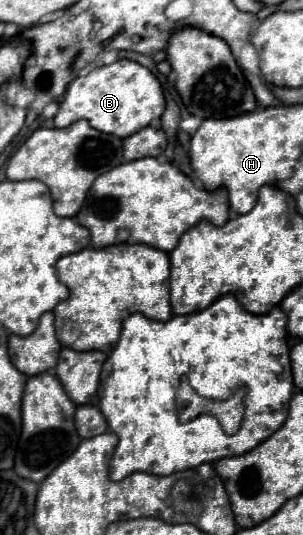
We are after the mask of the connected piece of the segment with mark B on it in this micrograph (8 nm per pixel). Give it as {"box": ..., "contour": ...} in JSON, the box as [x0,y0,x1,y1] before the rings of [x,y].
{"box":[54,59,166,139],"contour":[[[120,59],[112,65],[92,69],[86,77],[76,77],[66,89],[60,111],[54,117],[54,125],[68,127],[74,121],[86,119],[94,129],[124,139],[148,127],[164,113],[164,109],[166,99],[162,93],[162,85],[154,77],[154,73],[136,61]]]}

